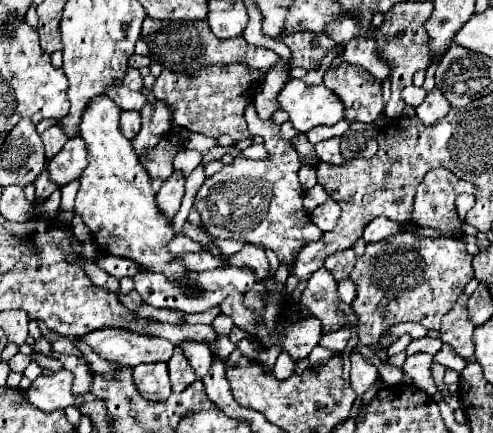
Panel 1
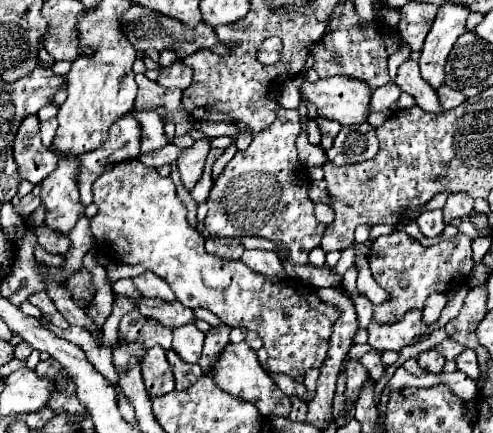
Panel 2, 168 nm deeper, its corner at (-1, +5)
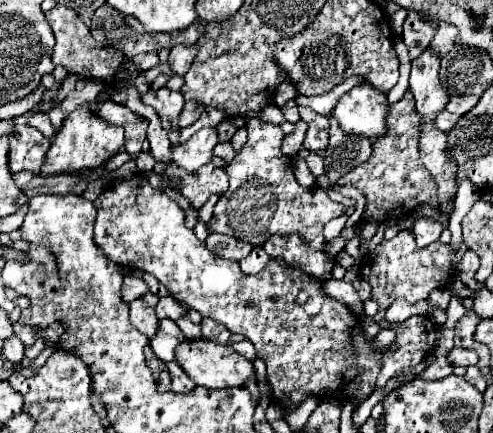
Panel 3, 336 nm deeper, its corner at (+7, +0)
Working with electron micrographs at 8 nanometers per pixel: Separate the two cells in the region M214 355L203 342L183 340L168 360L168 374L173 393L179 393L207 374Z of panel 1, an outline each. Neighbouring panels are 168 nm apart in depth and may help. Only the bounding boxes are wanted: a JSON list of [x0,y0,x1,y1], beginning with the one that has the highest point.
[[178,339,214,378],[167,345,198,393]]

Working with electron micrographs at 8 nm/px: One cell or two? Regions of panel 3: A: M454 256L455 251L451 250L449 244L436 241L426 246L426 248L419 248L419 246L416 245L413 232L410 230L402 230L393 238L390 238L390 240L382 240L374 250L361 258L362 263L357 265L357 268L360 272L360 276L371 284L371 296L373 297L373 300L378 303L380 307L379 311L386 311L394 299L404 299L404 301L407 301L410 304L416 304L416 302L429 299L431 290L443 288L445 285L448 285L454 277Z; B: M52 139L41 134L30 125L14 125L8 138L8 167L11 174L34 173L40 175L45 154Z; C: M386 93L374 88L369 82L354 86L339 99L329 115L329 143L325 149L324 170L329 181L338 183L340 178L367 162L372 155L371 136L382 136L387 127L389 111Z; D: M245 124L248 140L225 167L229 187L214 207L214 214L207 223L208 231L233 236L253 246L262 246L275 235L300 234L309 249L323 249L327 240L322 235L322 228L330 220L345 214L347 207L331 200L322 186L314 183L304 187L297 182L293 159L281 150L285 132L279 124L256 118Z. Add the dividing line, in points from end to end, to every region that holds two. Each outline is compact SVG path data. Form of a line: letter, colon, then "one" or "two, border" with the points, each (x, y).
A: one
B: one
C: two, border (331, 112), (338, 125), (345, 132), (363, 134), (368, 137)
D: one

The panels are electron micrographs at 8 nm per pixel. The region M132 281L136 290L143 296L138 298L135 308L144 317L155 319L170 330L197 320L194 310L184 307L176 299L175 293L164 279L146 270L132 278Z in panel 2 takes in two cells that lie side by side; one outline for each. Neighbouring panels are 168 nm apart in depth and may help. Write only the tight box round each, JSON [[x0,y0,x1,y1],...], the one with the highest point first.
[[132,270,177,302],[135,297,197,330]]

